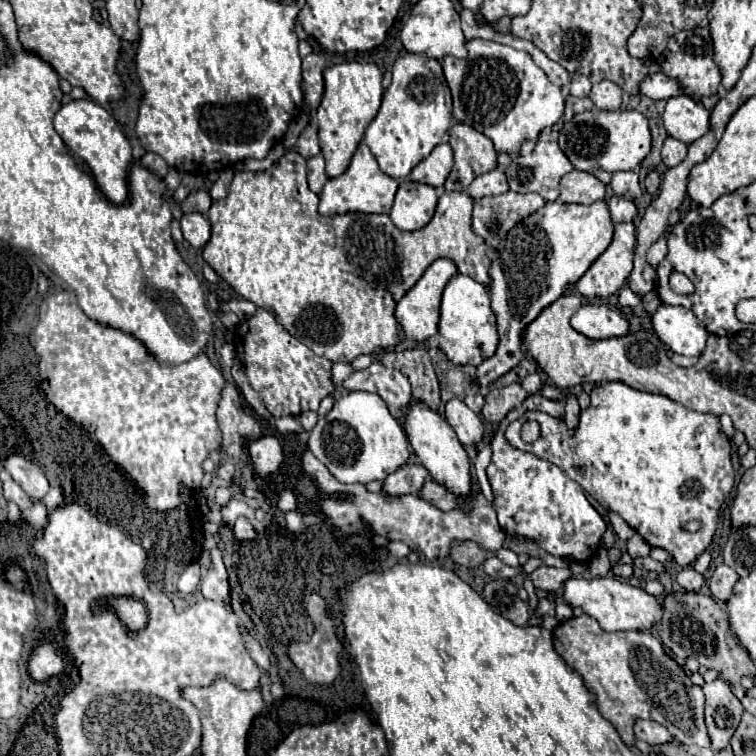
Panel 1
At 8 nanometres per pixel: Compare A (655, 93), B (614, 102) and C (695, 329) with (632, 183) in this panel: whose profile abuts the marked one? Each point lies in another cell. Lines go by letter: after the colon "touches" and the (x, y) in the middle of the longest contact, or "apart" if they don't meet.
A: apart
B: apart
C: apart

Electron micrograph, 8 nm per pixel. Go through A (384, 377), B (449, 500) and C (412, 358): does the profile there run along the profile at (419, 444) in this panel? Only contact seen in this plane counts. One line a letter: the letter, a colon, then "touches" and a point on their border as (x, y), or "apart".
A: touches (406, 410)
B: touches (443, 485)
C: touches (425, 404)

